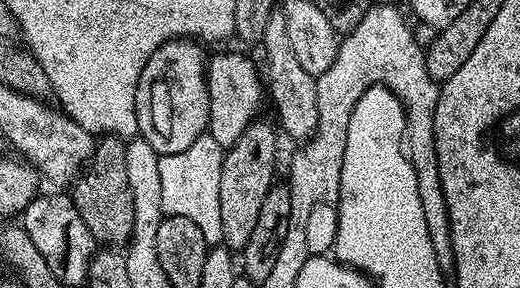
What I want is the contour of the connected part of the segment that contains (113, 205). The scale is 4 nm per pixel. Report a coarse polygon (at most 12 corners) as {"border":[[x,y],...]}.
{"border":[[125,142],[95,144],[70,196],[99,244],[127,244]]}

